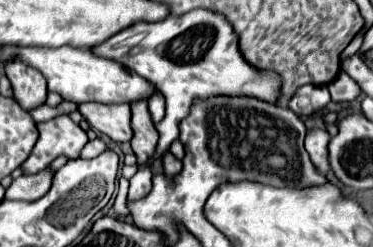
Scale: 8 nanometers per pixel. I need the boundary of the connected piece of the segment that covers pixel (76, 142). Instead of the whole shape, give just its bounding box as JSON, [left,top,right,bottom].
[21,115,89,175]

